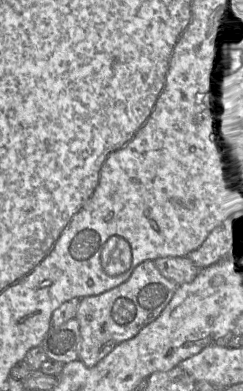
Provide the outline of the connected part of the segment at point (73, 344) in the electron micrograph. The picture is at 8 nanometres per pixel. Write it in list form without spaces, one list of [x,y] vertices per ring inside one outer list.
[[[74,317],[59,326],[51,326],[41,346],[49,359],[64,364],[78,360],[81,348],[79,321]]]

